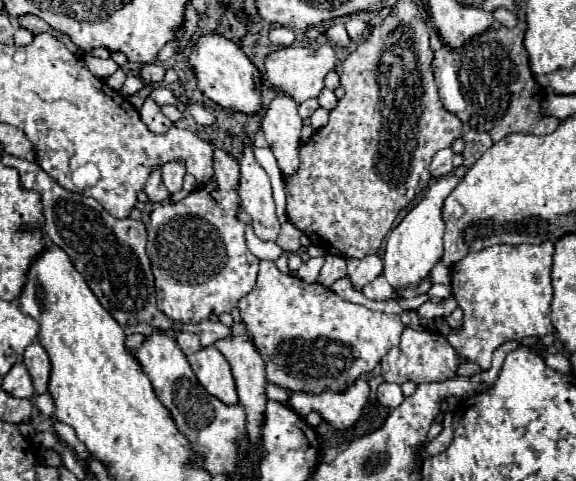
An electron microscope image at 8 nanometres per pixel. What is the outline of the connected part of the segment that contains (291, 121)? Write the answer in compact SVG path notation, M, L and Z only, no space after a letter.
M277 94L261 122L265 140L269 142L283 176L291 176L299 166L297 150L303 118L299 116L297 106L299 104L289 94Z

